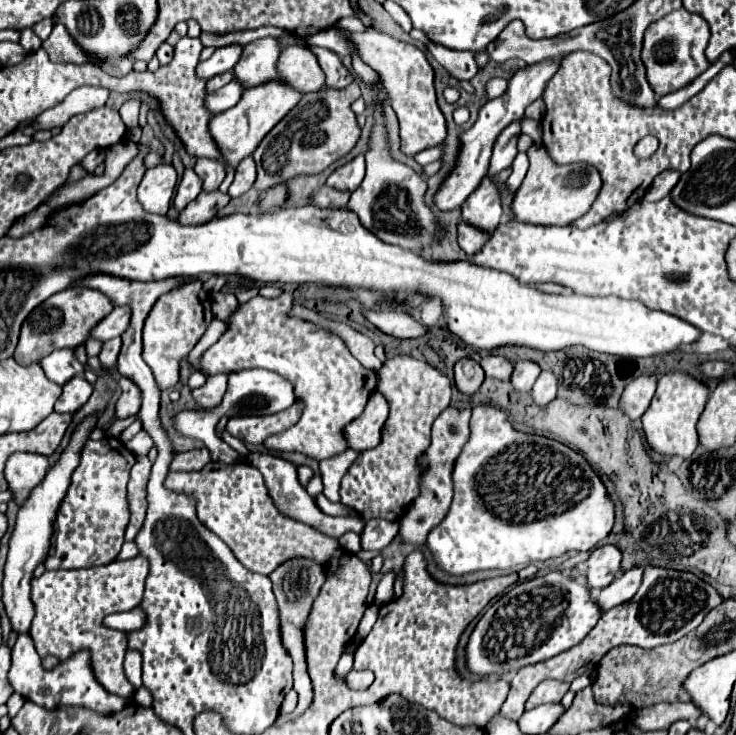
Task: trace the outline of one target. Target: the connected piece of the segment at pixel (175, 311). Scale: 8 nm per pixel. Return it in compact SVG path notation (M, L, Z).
M201 281L187 283L181 289L169 291L157 299L143 327L143 361L151 367L157 387L161 391L175 387L175 383L179 381L179 363L201 339L211 319L211 301L207 293L201 289Z

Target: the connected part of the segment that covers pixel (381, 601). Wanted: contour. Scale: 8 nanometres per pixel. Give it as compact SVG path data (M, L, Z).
M393 573L383 575L383 579L381 579L379 585L377 585L375 597L373 597L373 605L381 607L381 605L385 605L385 603L389 603L389 601L393 599L393 579L395 579Z

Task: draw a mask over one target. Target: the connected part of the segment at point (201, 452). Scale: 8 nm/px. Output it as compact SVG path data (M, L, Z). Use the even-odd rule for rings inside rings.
M203 447L203 449L193 449L193 451L183 451L183 453L175 453L169 471L197 471L203 465L207 465L211 461L211 453Z

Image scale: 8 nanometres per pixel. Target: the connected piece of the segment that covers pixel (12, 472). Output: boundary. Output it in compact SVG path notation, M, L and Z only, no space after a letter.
M17 451L5 463L5 477L9 481L9 489L15 493L15 501L23 505L29 497L31 489L37 487L49 469L47 457L41 453Z

